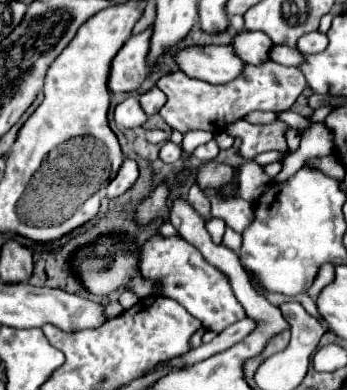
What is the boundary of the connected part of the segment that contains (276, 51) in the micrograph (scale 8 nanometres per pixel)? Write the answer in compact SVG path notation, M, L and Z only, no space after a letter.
M273 45L273 53L269 53L269 59L287 67L297 67L303 61L303 55L293 49L293 47L281 47L281 45Z

